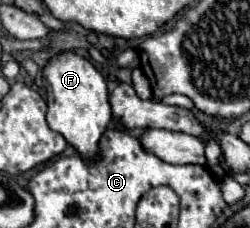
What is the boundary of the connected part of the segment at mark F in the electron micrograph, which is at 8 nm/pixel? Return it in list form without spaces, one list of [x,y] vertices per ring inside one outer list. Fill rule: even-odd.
[[[64,51],[42,67],[42,81],[46,89],[50,129],[58,131],[84,159],[94,159],[98,151],[98,139],[112,119],[106,79],[86,57]]]

